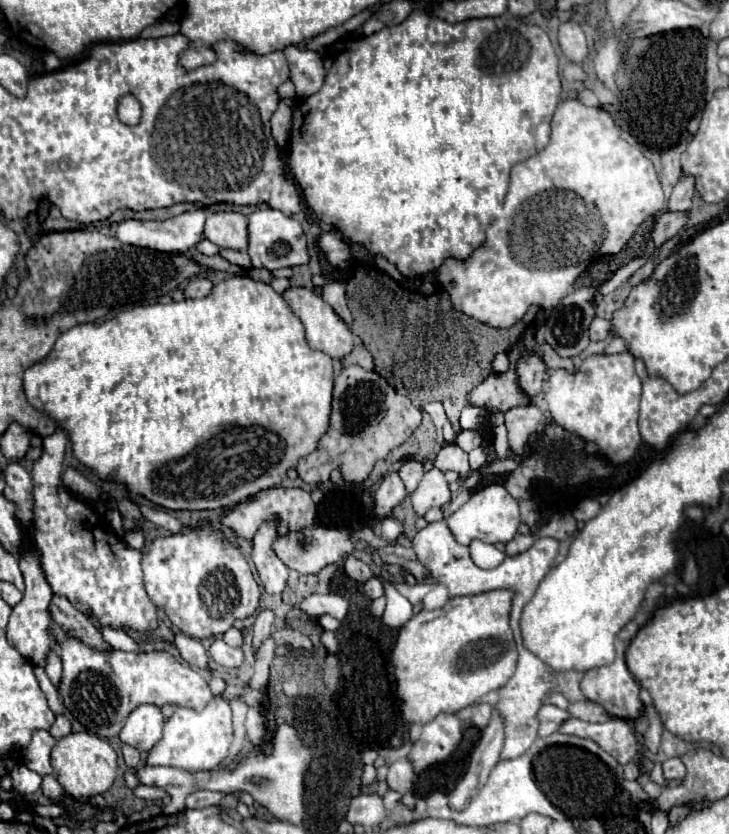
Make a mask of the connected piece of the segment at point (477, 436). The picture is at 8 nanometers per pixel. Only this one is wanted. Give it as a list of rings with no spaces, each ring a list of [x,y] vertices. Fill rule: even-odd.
[[[476,430],[462,431],[457,435],[456,444],[469,453],[482,443],[482,435]]]

